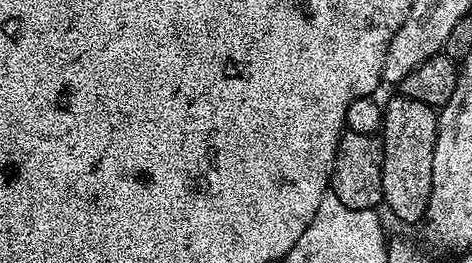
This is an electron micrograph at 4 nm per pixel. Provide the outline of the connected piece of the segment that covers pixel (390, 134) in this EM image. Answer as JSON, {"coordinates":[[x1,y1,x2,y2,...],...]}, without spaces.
{"coordinates":[[401,92,395,98,385,99,382,112,382,200,385,209,390,209,402,222,421,223,426,217,428,200,432,192,432,156,436,152,436,136,438,135,439,111,428,104,420,104,420,100,412,100]]}

